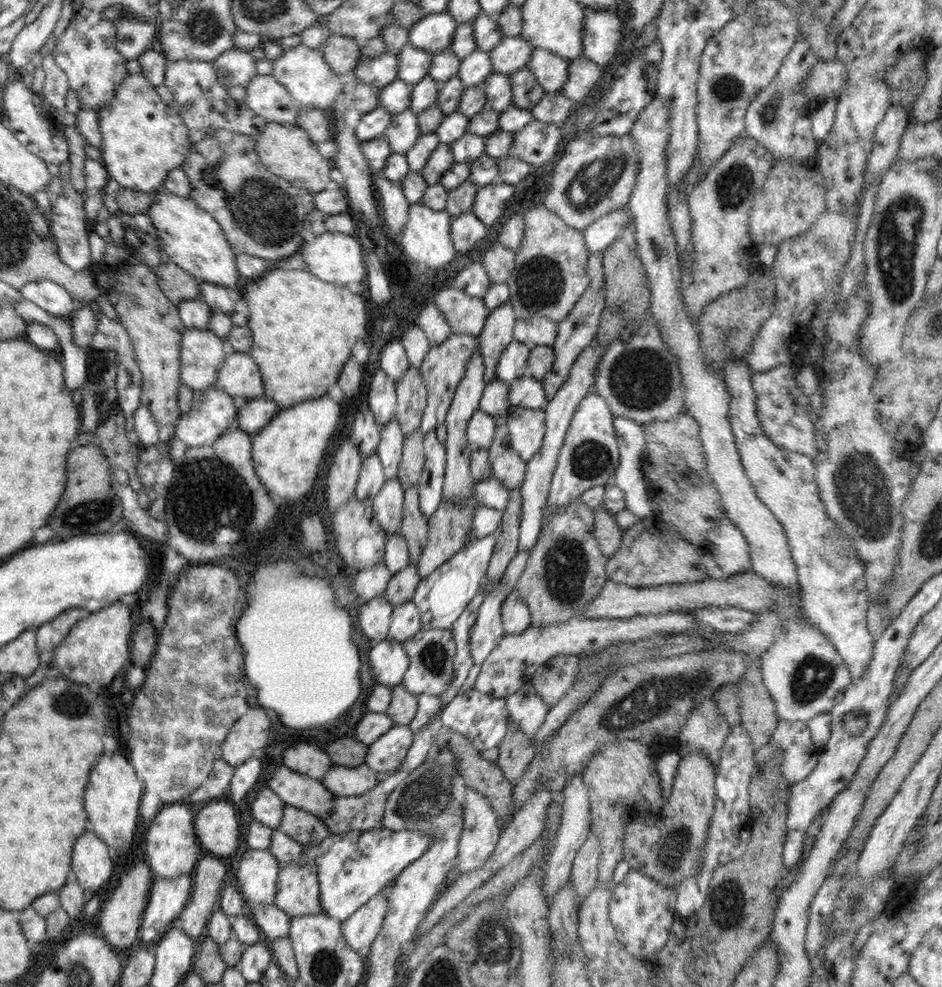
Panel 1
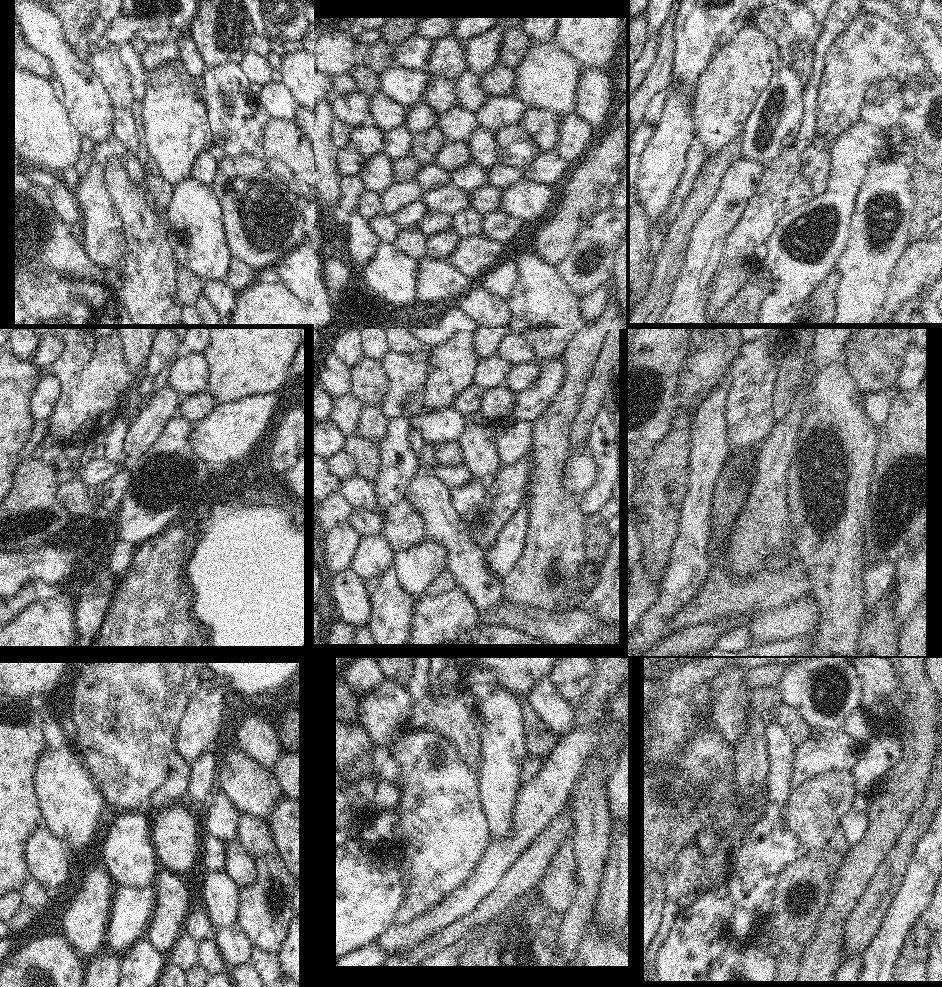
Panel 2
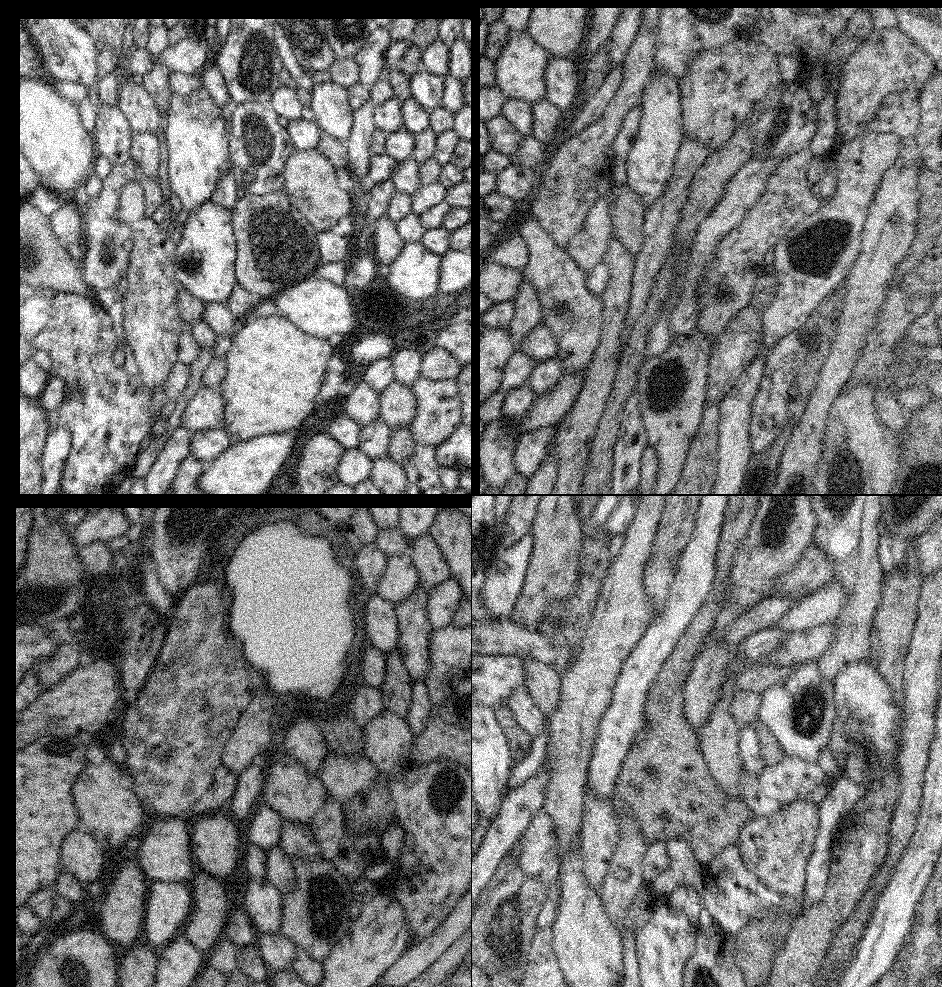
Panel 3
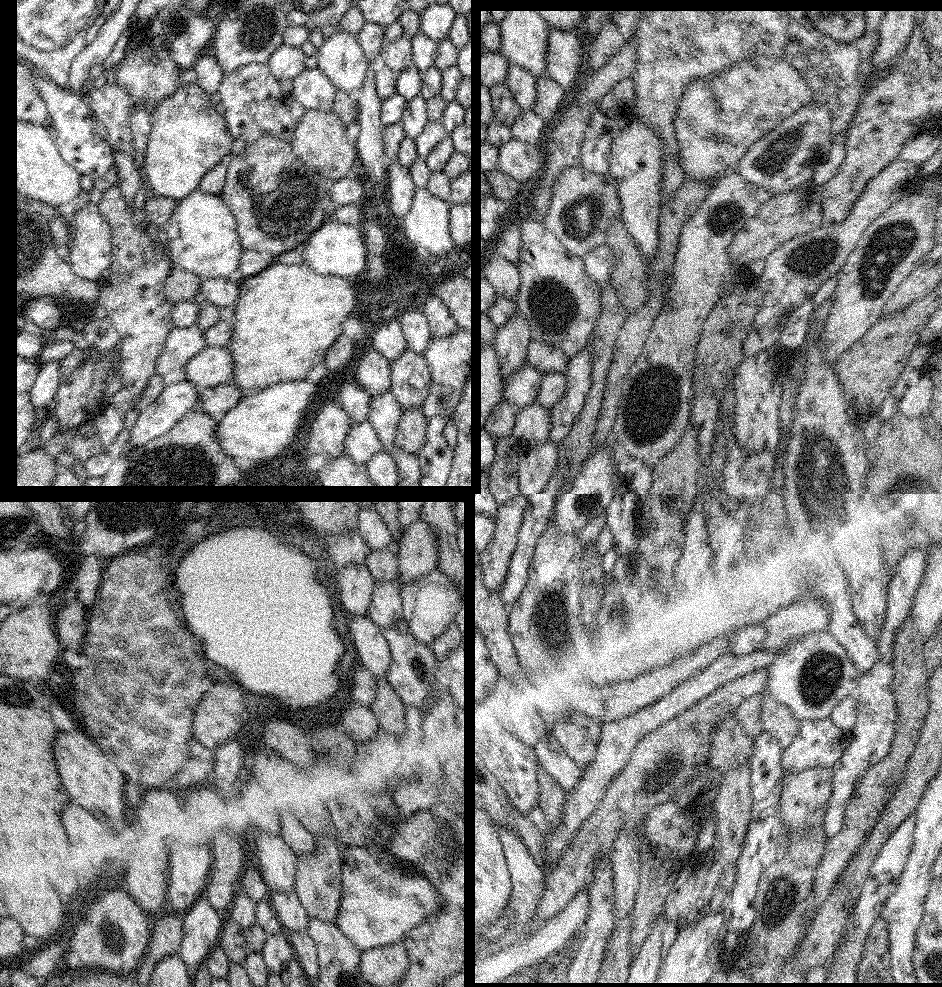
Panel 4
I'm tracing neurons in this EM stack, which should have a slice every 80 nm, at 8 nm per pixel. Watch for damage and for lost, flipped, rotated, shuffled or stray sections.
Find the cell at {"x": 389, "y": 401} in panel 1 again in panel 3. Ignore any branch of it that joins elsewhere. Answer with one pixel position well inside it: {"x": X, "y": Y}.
{"x": 363, "y": 407}

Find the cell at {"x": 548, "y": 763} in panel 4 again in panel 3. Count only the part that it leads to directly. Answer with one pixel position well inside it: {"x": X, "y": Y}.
{"x": 529, "y": 717}

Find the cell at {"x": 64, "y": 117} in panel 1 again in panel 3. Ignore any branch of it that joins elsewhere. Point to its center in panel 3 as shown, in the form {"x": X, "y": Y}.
{"x": 142, "y": 112}

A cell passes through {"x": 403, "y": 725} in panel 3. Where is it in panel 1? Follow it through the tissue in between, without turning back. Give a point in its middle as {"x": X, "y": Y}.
{"x": 386, "y": 753}

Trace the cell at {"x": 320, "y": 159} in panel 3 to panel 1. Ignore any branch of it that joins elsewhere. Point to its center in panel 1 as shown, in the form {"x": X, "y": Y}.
{"x": 288, "y": 153}

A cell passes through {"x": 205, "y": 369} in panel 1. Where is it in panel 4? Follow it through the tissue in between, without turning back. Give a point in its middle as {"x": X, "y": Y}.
{"x": 183, "y": 344}

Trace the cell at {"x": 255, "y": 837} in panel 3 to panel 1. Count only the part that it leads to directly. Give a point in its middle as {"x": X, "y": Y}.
{"x": 266, "y": 808}

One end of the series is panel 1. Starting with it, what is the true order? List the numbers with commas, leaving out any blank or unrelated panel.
1, 4, 2, 3

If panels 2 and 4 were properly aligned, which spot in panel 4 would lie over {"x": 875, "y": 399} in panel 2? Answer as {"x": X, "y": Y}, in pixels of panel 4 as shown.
{"x": 865, "y": 417}

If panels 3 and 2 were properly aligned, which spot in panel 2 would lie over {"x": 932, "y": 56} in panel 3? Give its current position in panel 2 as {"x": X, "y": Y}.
{"x": 910, "y": 41}

